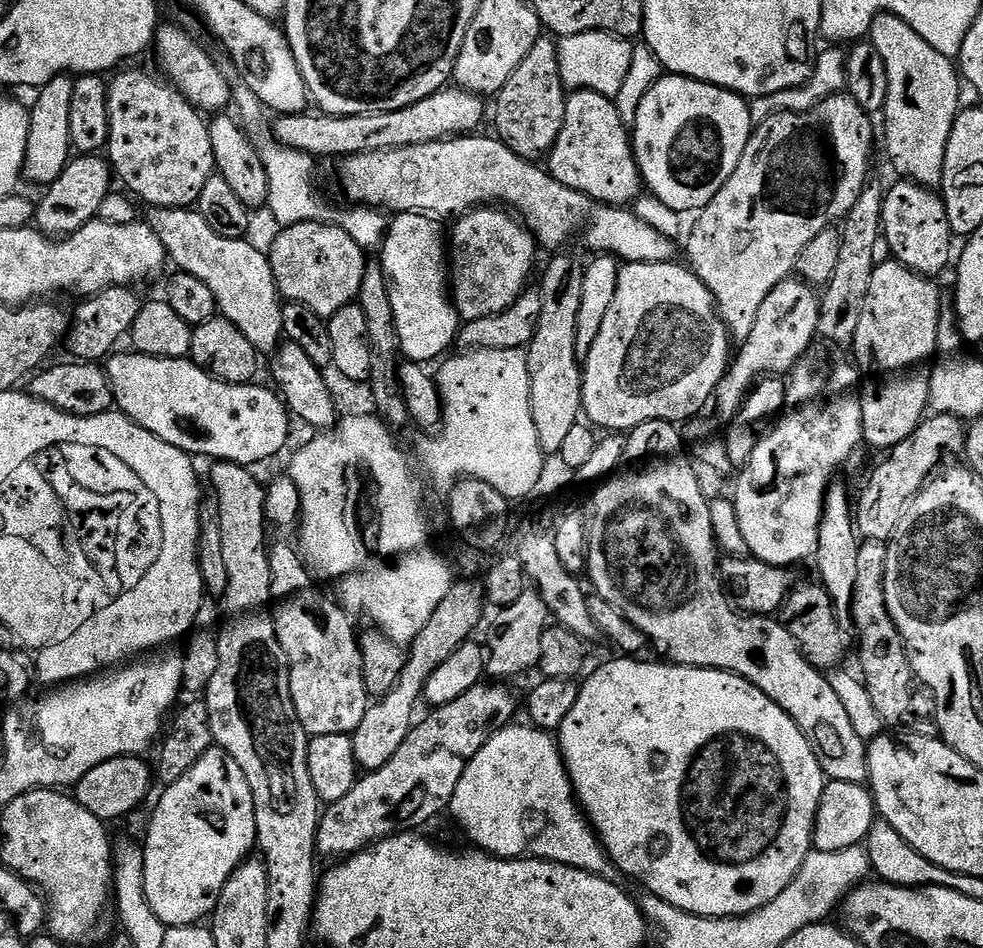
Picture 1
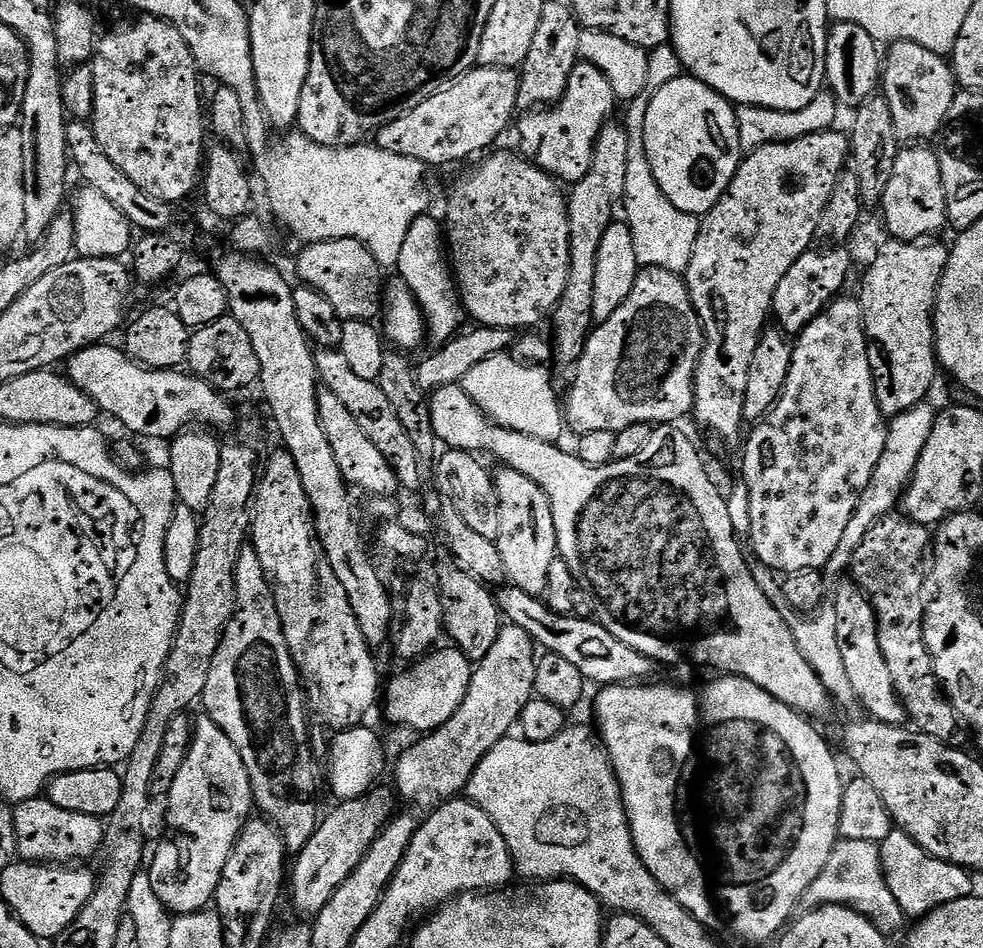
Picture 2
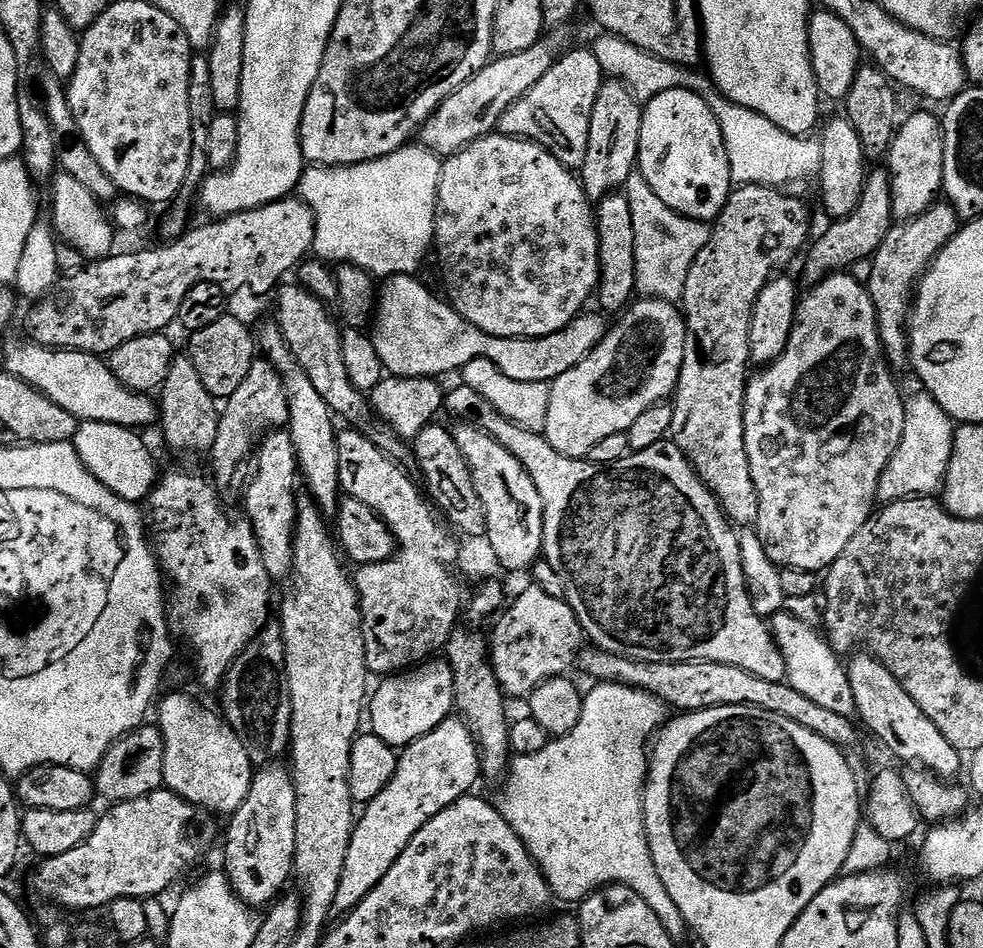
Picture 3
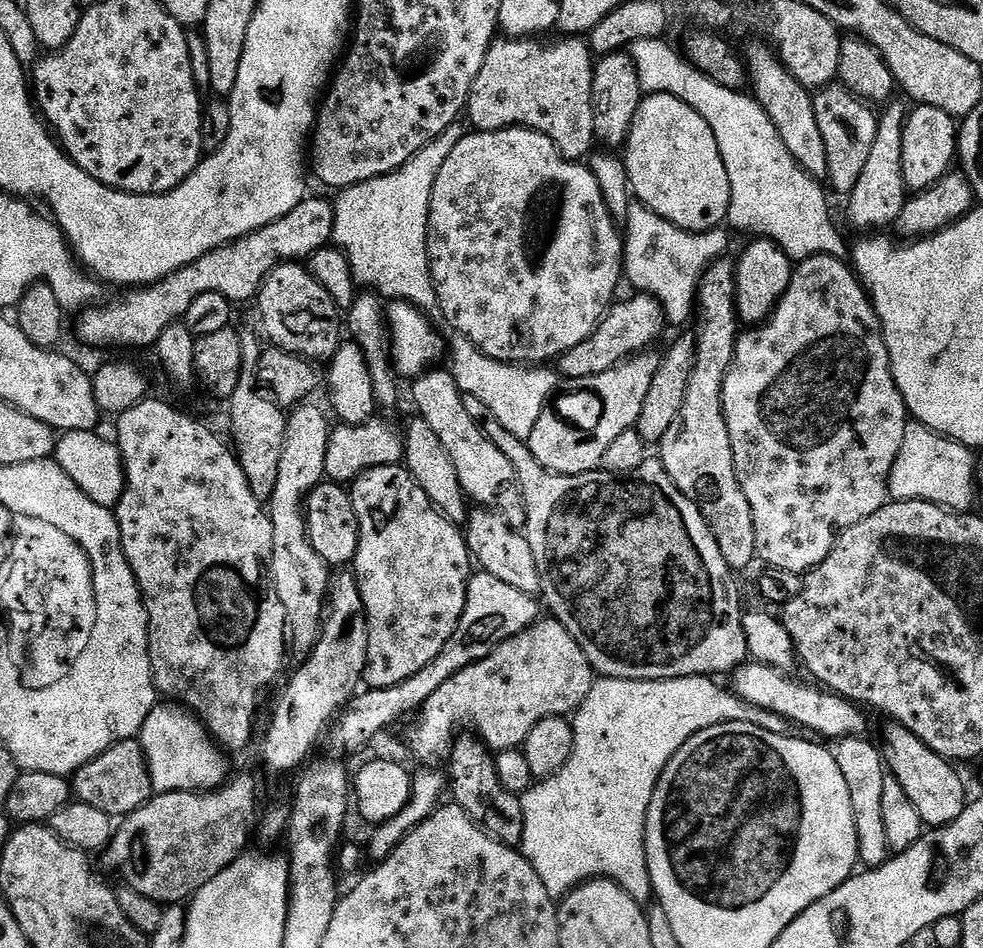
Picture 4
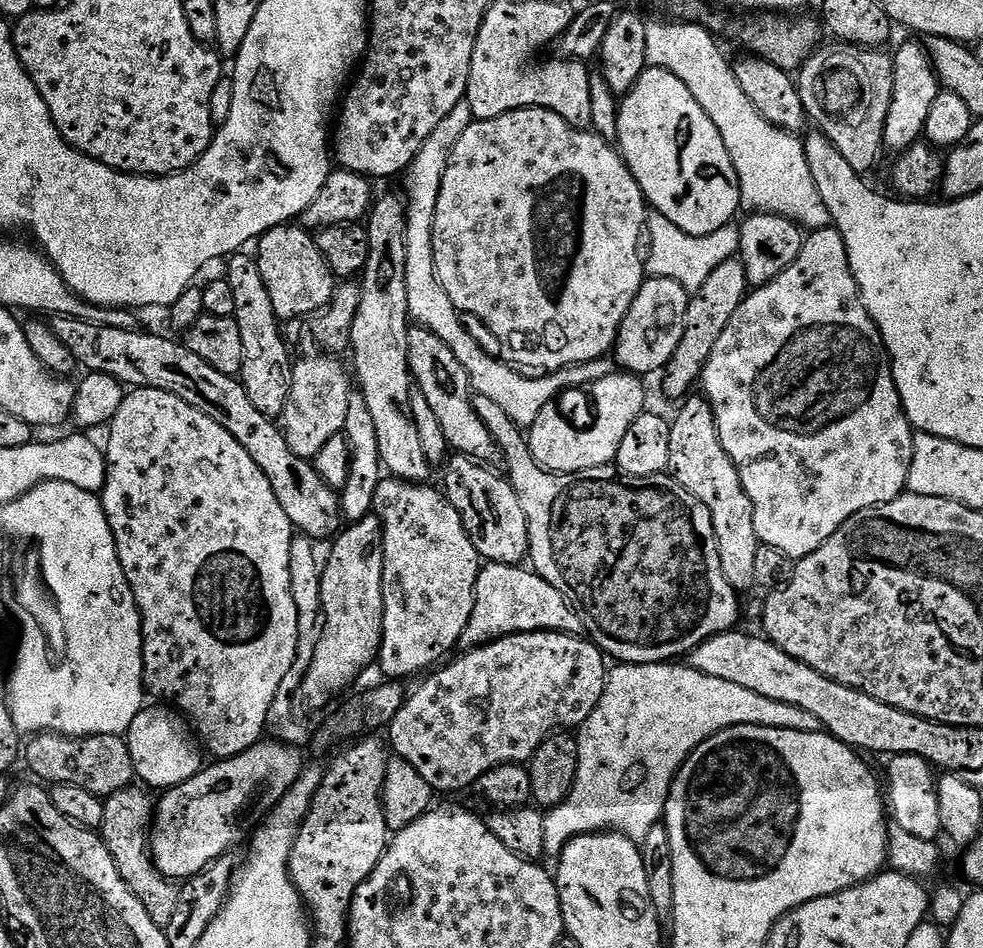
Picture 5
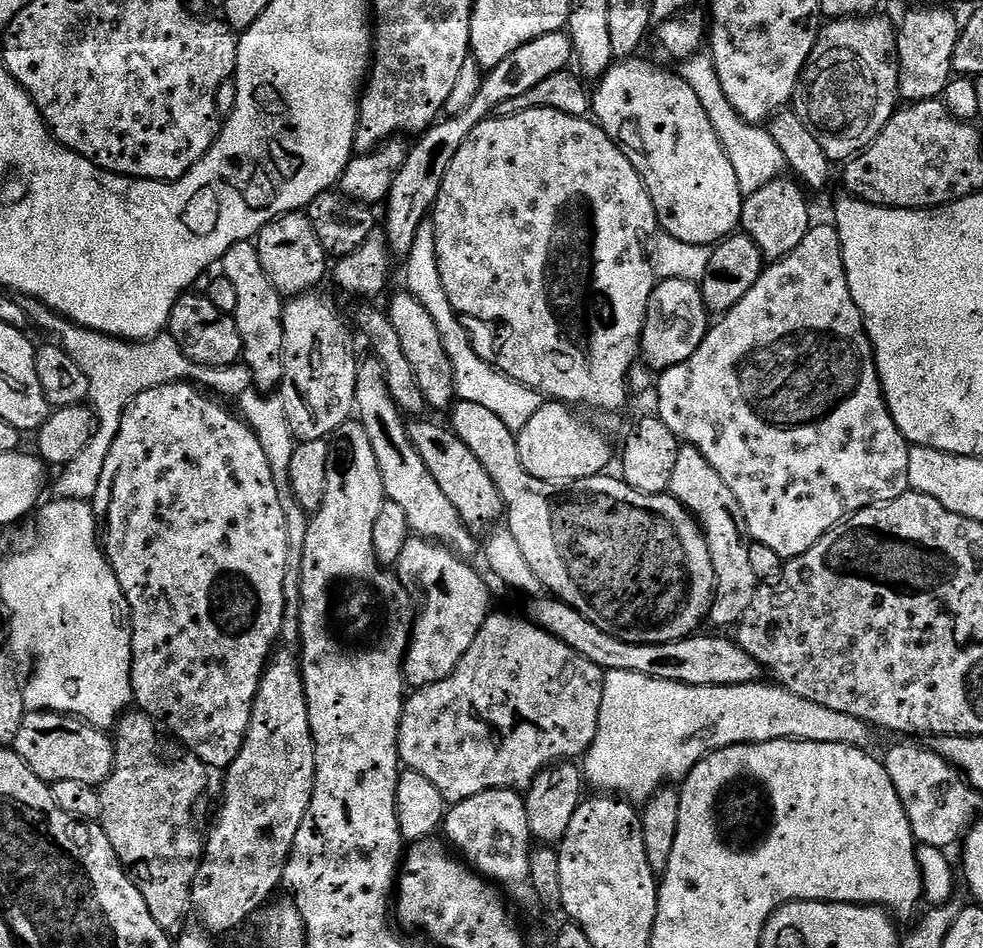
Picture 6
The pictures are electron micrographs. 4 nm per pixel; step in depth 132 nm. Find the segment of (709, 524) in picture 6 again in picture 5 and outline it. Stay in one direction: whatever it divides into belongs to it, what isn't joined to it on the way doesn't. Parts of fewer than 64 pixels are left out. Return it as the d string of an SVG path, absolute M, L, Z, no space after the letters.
M685 403L676 420L671 421L670 430L670 462L668 472L673 480L698 502L702 502L708 511L708 523L712 525L716 535L716 544L720 548L722 570L737 593L744 594L748 587L752 588L756 580L754 576L754 560L762 547L754 530L754 510L750 498L740 485L738 470L732 459L722 450L720 435L716 429L716 421L712 418L712 409L707 403Z

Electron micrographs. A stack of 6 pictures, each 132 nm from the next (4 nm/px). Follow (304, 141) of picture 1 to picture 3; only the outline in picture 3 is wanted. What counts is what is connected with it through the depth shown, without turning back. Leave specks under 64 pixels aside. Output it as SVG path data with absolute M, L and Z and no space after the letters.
M567 27L553 28L545 31L530 50L522 50L522 54L496 56L488 61L488 65L478 70L454 94L450 94L440 103L438 110L432 113L429 120L421 126L418 140L425 148L435 152L441 158L447 158L461 152L478 138L493 135L500 127L502 114L518 102L573 47L572 36Z

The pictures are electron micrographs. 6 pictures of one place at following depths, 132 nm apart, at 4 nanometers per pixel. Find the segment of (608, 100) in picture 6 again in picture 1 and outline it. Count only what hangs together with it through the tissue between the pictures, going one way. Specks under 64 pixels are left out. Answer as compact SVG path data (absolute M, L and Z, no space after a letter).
M661 76L650 94L642 98L642 106L638 106L638 118L630 128L632 151L636 154L636 164L640 167L647 191L670 206L670 210L681 214L699 213L715 198L718 190L726 186L726 178L734 174L752 136L753 127L749 101L740 93L701 80L691 80L689 76Z

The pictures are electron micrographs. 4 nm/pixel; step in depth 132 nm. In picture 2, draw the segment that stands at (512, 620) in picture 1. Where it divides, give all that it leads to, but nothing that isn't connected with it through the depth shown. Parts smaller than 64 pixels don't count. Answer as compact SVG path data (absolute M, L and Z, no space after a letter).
M505 623L498 634L498 640L475 665L470 678L469 690L463 698L461 705L452 717L436 731L421 735L417 744L412 744L400 756L396 764L395 791L404 800L409 800L418 811L423 814L431 813L441 804L459 797L467 787L469 779L473 776L478 762L494 748L501 740L505 739L512 728L517 727L522 710L526 702L534 698L535 693L535 670L538 659L538 645L536 641L522 630L522 626Z

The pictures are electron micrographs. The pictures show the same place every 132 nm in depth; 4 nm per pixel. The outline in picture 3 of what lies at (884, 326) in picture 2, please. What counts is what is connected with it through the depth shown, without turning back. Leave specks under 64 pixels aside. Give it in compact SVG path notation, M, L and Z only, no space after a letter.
M937 202L912 220L893 223L886 238L882 238L882 246L878 246L875 256L871 257L872 273L866 279L866 287L876 307L884 357L893 369L907 369L910 364L908 325L920 279L926 275L939 252L956 237L961 227L960 215L953 210L951 204Z

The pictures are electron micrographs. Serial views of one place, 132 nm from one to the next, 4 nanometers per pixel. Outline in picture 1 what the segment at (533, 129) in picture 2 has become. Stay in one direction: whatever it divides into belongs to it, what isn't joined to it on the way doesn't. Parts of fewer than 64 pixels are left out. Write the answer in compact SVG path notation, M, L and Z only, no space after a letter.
M585 88L568 96L566 122L562 122L562 134L558 134L558 142L546 157L546 167L562 186L578 190L597 204L628 206L642 195L642 177L632 151L629 125L622 122L613 97Z

